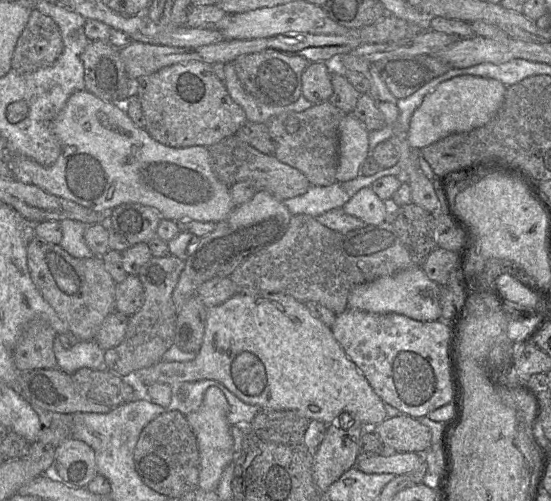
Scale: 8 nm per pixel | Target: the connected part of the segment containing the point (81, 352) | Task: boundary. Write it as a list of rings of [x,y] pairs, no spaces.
[[[54,338],[53,352],[57,360],[57,368],[72,374],[80,368],[104,369],[103,350],[94,340],[78,341],[71,348],[65,349],[58,338]]]

